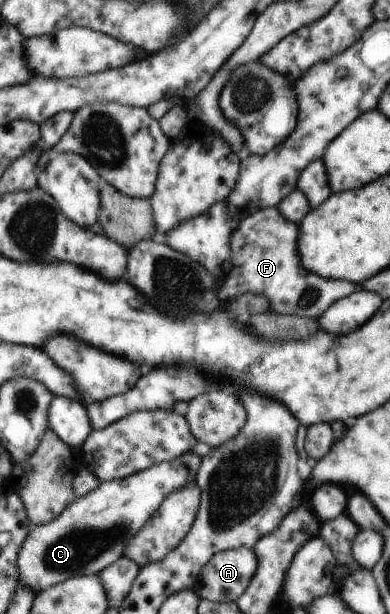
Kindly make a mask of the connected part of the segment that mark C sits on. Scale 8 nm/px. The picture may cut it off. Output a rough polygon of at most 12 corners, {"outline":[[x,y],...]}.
{"outline":[[192,452],[101,482],[32,528],[19,585],[36,594],[122,557]]}

